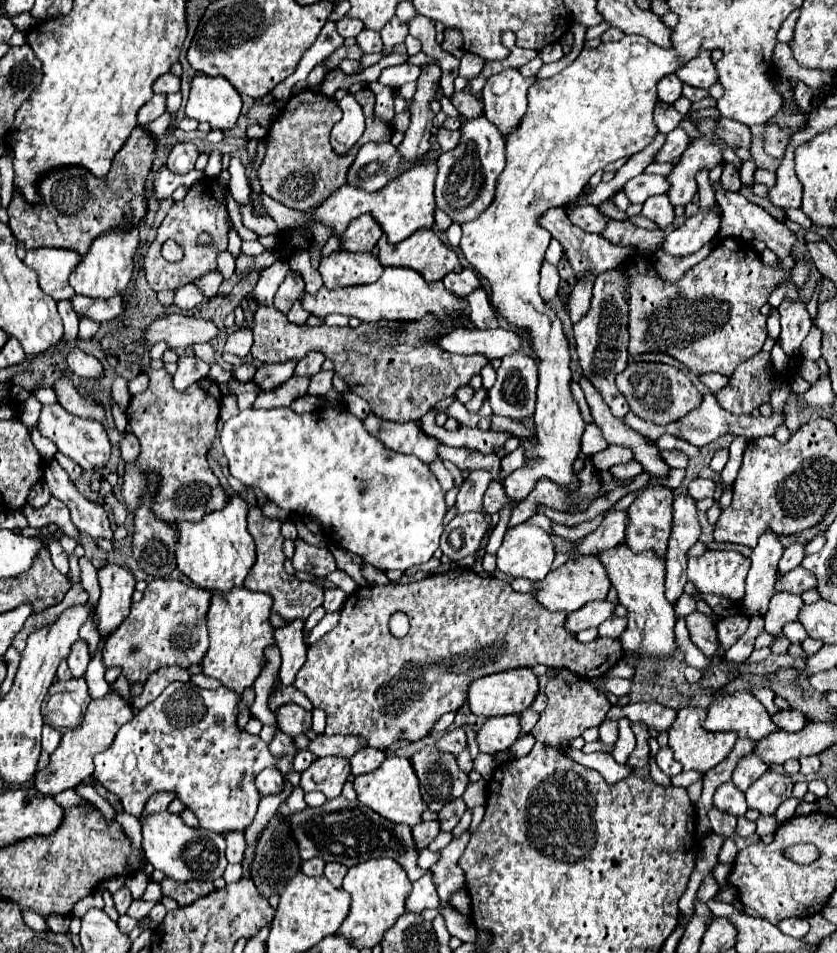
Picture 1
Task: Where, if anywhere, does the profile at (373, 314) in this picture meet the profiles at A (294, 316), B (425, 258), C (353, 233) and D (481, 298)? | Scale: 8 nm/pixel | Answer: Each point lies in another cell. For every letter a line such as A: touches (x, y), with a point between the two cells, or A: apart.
A: touches (304, 307)
B: touches (414, 270)
C: apart
D: touches (467, 303)

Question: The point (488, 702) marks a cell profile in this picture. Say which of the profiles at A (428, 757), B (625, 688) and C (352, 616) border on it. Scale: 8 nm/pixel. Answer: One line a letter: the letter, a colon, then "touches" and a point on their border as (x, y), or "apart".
A: apart
B: apart
C: touches (491, 674)

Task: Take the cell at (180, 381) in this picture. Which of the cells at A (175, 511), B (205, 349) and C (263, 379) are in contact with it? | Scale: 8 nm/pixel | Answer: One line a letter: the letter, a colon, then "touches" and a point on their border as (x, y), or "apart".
A: touches (187, 386)
B: touches (202, 359)
C: apart

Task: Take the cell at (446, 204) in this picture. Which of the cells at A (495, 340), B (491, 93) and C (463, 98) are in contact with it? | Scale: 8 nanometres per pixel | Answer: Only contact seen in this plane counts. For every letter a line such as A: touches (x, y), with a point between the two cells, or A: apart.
A: apart
B: touches (494, 124)
C: touches (474, 117)

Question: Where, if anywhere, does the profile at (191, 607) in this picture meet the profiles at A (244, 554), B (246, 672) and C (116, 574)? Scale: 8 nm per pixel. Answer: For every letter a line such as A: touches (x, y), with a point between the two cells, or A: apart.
A: touches (202, 589)
B: touches (206, 628)
C: touches (122, 621)

